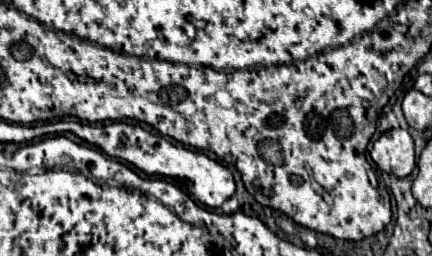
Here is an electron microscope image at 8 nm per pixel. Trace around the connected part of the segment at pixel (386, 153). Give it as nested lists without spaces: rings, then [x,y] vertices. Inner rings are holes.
[[[390,129],[382,133],[382,137],[374,141],[370,157],[382,171],[394,177],[406,177],[416,167],[414,143],[406,129]]]

